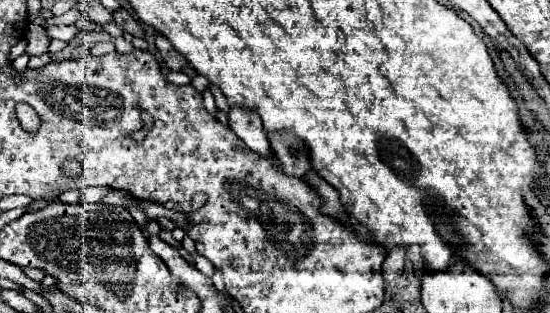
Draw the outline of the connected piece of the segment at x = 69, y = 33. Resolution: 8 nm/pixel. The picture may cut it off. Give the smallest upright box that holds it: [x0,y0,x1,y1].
[47,25,77,41]

